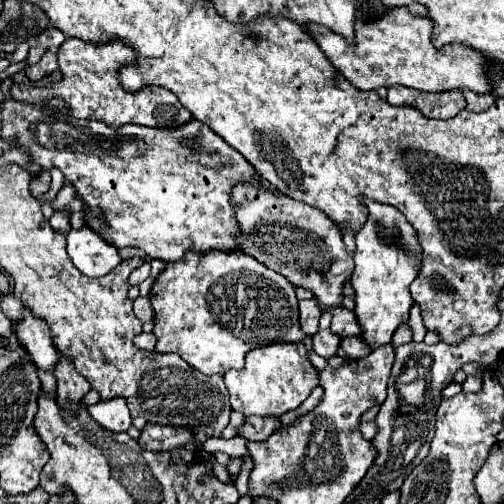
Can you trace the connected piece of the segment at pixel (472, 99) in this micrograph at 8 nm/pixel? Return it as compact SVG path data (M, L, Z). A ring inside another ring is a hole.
M461 90L463 96L465 96L465 102L467 102L467 108L489 108L495 98L493 96L481 96L481 94L473 94L471 90Z

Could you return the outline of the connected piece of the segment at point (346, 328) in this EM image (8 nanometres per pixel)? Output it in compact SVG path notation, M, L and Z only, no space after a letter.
M321 306L321 312L331 314L331 332L345 338L345 336L357 336L357 322L353 322L353 312L345 310L341 306Z

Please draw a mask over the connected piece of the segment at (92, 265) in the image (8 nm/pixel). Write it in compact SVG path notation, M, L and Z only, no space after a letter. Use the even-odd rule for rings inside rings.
M89 226L67 234L67 254L75 268L91 278L109 274L121 262L119 250L109 246L95 230L89 230Z

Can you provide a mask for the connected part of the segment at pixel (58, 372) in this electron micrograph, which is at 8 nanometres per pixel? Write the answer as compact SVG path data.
M59 356L59 362L55 364L53 376L57 380L57 402L61 408L73 408L77 410L81 398L85 392L89 392L89 382L75 370L73 358L69 356Z

